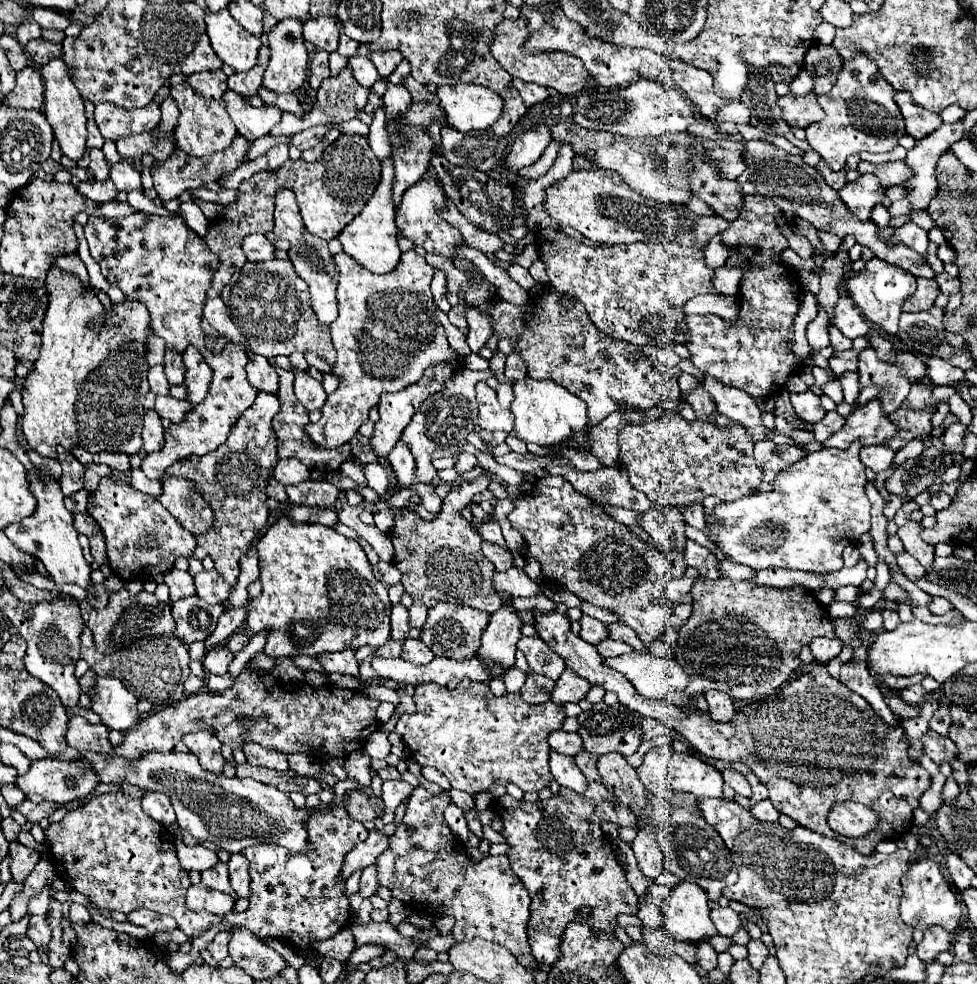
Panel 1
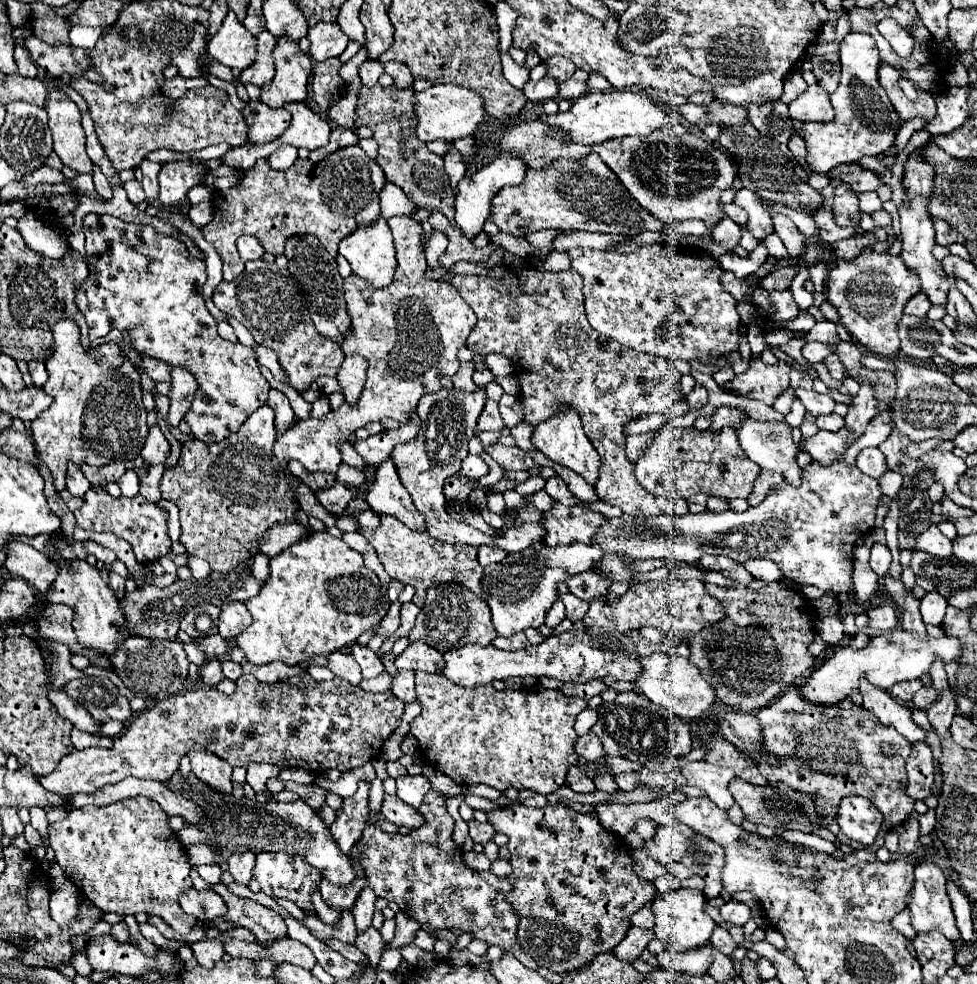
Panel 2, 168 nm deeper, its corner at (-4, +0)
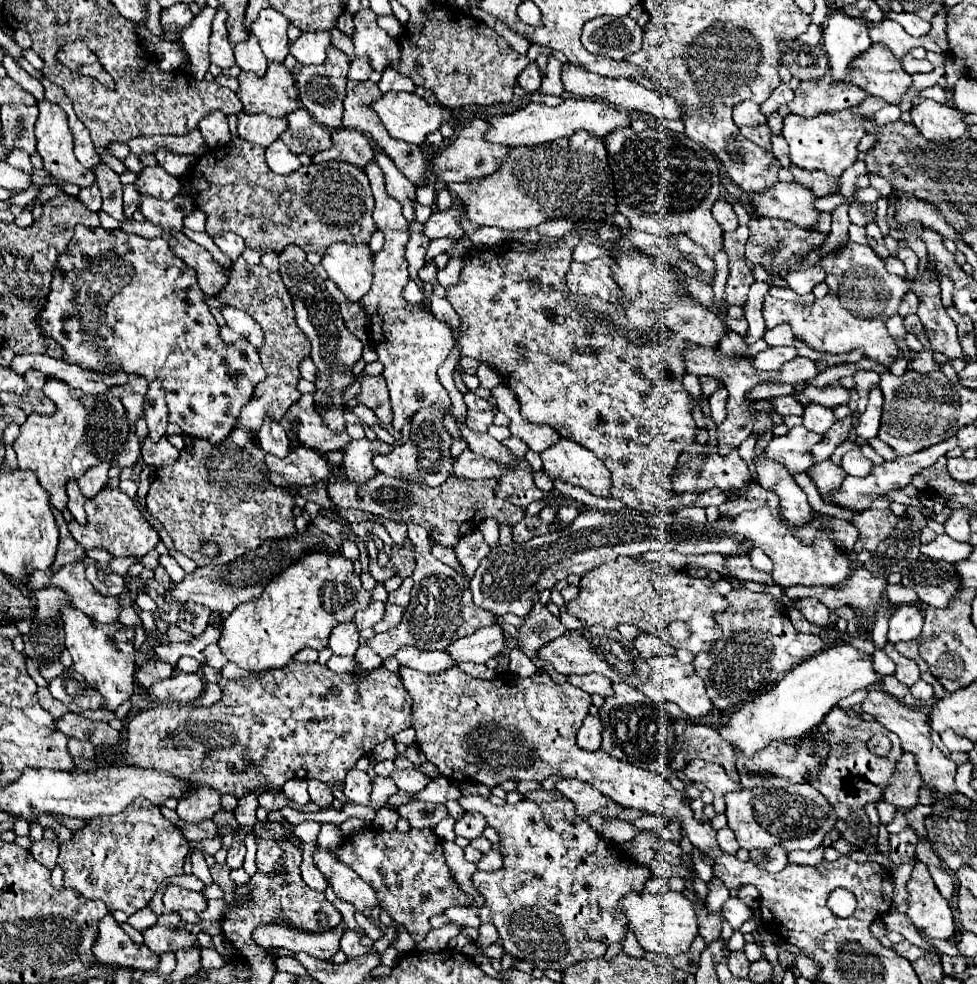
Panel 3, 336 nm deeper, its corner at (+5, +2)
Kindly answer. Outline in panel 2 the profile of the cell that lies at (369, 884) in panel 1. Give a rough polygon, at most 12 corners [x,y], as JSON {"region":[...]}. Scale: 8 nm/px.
{"region":[[369,886],[351,912],[359,932],[371,926],[377,894]]}

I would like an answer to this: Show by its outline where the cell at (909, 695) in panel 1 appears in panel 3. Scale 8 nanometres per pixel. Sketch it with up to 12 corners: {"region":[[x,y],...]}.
{"region":[[918,680],[910,690],[924,702],[934,696],[934,688]]}

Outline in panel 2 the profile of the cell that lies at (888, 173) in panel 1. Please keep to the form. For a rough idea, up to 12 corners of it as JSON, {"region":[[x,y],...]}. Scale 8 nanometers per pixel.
{"region":[[843,164],[831,172],[855,192],[883,184],[873,170]]}

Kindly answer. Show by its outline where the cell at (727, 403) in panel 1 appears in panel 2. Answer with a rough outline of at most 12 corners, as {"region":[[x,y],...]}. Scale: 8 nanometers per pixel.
{"region":[[745,418],[737,428],[745,454],[799,486],[791,426]]}

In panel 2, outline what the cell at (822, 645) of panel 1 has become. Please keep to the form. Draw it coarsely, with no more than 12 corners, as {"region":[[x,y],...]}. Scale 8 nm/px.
{"region":[[839,616],[821,618],[817,634],[827,644],[839,644],[845,636]]}

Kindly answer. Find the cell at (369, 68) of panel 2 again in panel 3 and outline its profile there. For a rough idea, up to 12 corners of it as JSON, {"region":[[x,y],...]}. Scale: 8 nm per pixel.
{"region":[[366,56],[352,60],[348,80],[368,80],[372,68]]}

